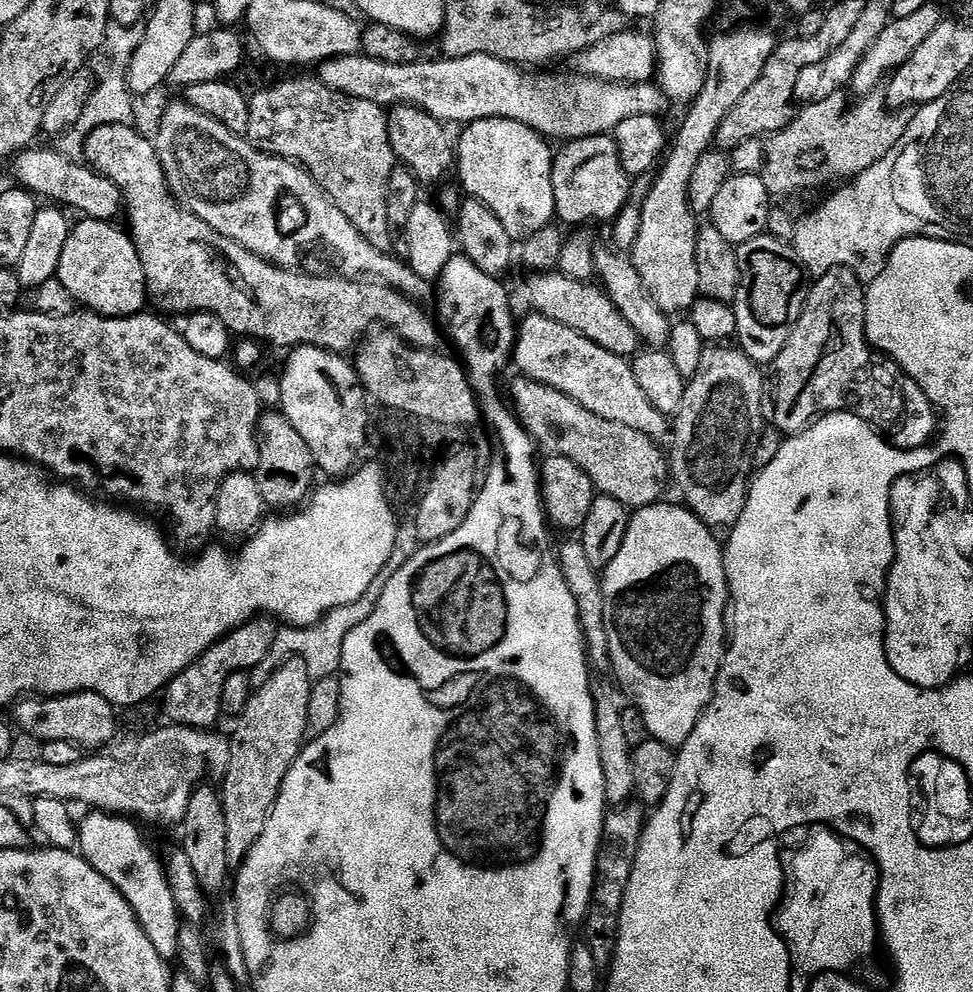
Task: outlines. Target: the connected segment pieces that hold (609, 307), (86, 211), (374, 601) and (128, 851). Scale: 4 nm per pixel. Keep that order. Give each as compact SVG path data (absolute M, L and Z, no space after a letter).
M558 270L536 272L528 280L528 296L539 315L562 322L570 330L578 330L580 336L590 338L590 342L602 346L602 350L610 350L610 354L632 358L641 351L642 341L634 326L622 318L616 300L595 283L563 276Z
M33 146L15 157L15 183L19 187L28 189L37 198L45 196L48 199L45 201L55 202L65 209L73 208L74 211L81 212L79 214L81 217L89 220L112 222L117 219L116 215L121 215L120 188L114 186L114 182L110 182L110 178L106 178L91 166L85 166L83 163L81 163L82 165L75 164L70 157L63 156L60 152L51 152L48 148L40 147Z
M401 539L396 543L386 566L382 566L382 570L378 570L374 582L370 582L370 590L366 590L366 594L362 594L362 598L358 598L358 602L350 602L346 606L338 606L334 610L324 613L324 617L317 624L310 625L309 628L281 627L274 646L270 646L266 658L262 658L262 662L258 662L258 666L253 668L250 673L253 685L259 686L267 682L280 669L280 663L289 656L297 656L302 658L302 662L306 662L306 670L310 670L310 678L314 682L336 676L340 672L342 646L346 642L346 634L350 634L350 630L362 626L362 622L366 622L366 618L370 618L370 614L374 614L374 610L378 606L378 598L382 598L382 590L386 590L386 582L390 582L390 578L394 578L394 574L398 574L398 570L402 570L402 566L406 566L406 562L413 554L414 544L411 539L409 540Z
M92 810L89 816L79 821L78 824L78 852L84 857L102 878L115 886L130 902L136 915L136 921L146 930L146 938L154 942L154 950L165 962L177 959L178 930L182 917L176 911L174 894L164 873L164 862L161 853L152 849L150 841L144 837L144 832L139 828L135 819L112 810Z

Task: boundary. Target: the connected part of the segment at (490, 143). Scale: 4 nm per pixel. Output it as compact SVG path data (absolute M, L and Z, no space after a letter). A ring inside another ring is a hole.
M490 118L489 120L475 120L467 125L464 132L458 136L456 149L455 171L460 171L459 187L473 200L482 202L506 226L506 234L510 234L513 242L523 242L530 238L530 234L538 234L548 224L553 223L556 215L554 206L554 186L552 185L553 149L548 149L549 141L530 126L513 120Z

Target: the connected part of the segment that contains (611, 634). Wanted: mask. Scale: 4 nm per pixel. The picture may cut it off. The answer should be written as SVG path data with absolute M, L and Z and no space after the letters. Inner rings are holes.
M668 503L651 504L645 508L635 509L631 513L626 538L622 542L622 550L618 550L618 558L614 558L614 562L610 562L610 566L603 569L602 594L605 602L605 628L609 639L609 658L612 659L611 671L620 679L619 687L621 689L624 687L632 695L631 703L640 709L651 739L679 746L685 744L690 738L698 718L704 713L704 707L712 701L712 694L716 691L716 679L726 651L726 613L730 608L730 593L728 575L724 569L724 548L721 541L720 544L716 541L717 533L705 526L687 506Z

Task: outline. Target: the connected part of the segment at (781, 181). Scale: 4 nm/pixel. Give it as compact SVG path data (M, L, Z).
M837 94L817 104L801 107L790 126L767 137L762 175L769 197L776 198L784 191L808 192L811 188L824 188L827 184L847 182L870 170L870 166L874 166L882 158L886 158L886 154L890 154L890 150L894 150L904 139L914 115L912 108L889 110L881 101L880 105L878 101L872 100L876 98L864 98L856 102L860 104L854 105L849 112L844 112L844 98L843 95Z

